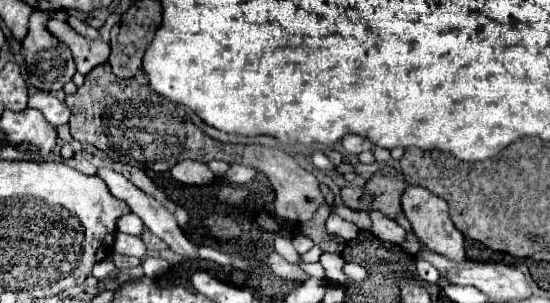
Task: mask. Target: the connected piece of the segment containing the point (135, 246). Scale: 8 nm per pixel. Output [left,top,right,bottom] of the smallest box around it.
[114,233,146,259]

